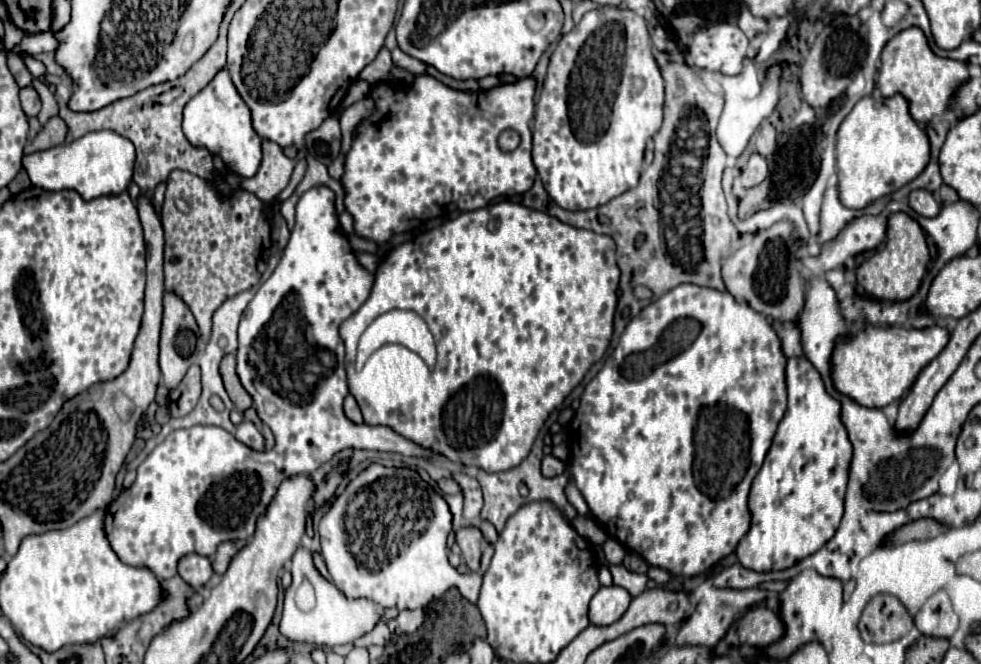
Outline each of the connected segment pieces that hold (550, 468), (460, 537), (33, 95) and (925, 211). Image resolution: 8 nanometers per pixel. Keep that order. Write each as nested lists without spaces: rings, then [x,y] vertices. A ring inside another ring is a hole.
[[[546,455],[546,457],[542,459],[542,475],[554,477],[554,475],[560,475],[560,473],[564,473],[564,471],[566,471],[566,463],[560,461],[560,459],[556,459],[554,455]]]
[[[464,527],[456,531],[456,543],[462,551],[462,557],[468,565],[470,571],[478,571],[480,567],[480,543],[482,543],[482,533],[476,527]]]
[[[26,85],[20,89],[20,101],[22,101],[22,109],[28,117],[32,115],[38,115],[40,111],[40,99],[38,99],[38,93],[32,85]]]
[[[924,189],[912,191],[908,195],[908,203],[922,217],[936,217],[938,215],[938,209],[940,209],[940,201],[936,201],[932,197],[932,193],[930,191],[924,191]]]

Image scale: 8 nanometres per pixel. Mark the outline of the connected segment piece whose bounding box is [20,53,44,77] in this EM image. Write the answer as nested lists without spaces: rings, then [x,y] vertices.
[[[20,53],[20,57],[24,59],[24,65],[28,67],[28,71],[34,75],[34,77],[44,77],[44,65],[40,61],[36,61],[34,57],[30,57],[28,53]]]

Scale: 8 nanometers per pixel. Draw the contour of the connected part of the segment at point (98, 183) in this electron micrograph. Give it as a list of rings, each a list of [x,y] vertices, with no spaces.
[[[114,131],[88,133],[72,143],[64,143],[46,151],[38,151],[22,157],[22,167],[26,169],[34,187],[44,191],[76,191],[82,199],[94,199],[106,193],[124,193],[134,167],[134,145]]]

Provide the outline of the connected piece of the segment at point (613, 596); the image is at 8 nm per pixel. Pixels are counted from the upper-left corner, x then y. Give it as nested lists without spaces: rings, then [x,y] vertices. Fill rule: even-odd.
[[[616,585],[600,587],[598,593],[590,601],[590,611],[588,611],[590,623],[592,625],[612,625],[626,613],[630,601],[632,597],[622,587],[616,587]]]

